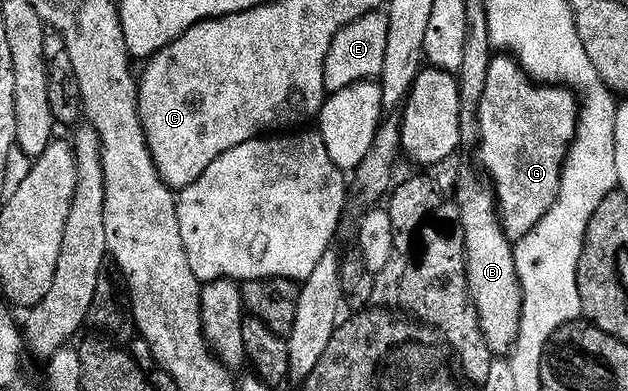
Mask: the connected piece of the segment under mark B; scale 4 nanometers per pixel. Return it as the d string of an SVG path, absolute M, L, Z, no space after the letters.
M468 168L461 170L456 203L462 210L462 229L466 235L468 260L468 289L478 313L479 327L493 355L502 356L509 353L518 340L523 312L523 290L516 270L514 244L503 230L496 211L494 189L480 174L479 176Z

